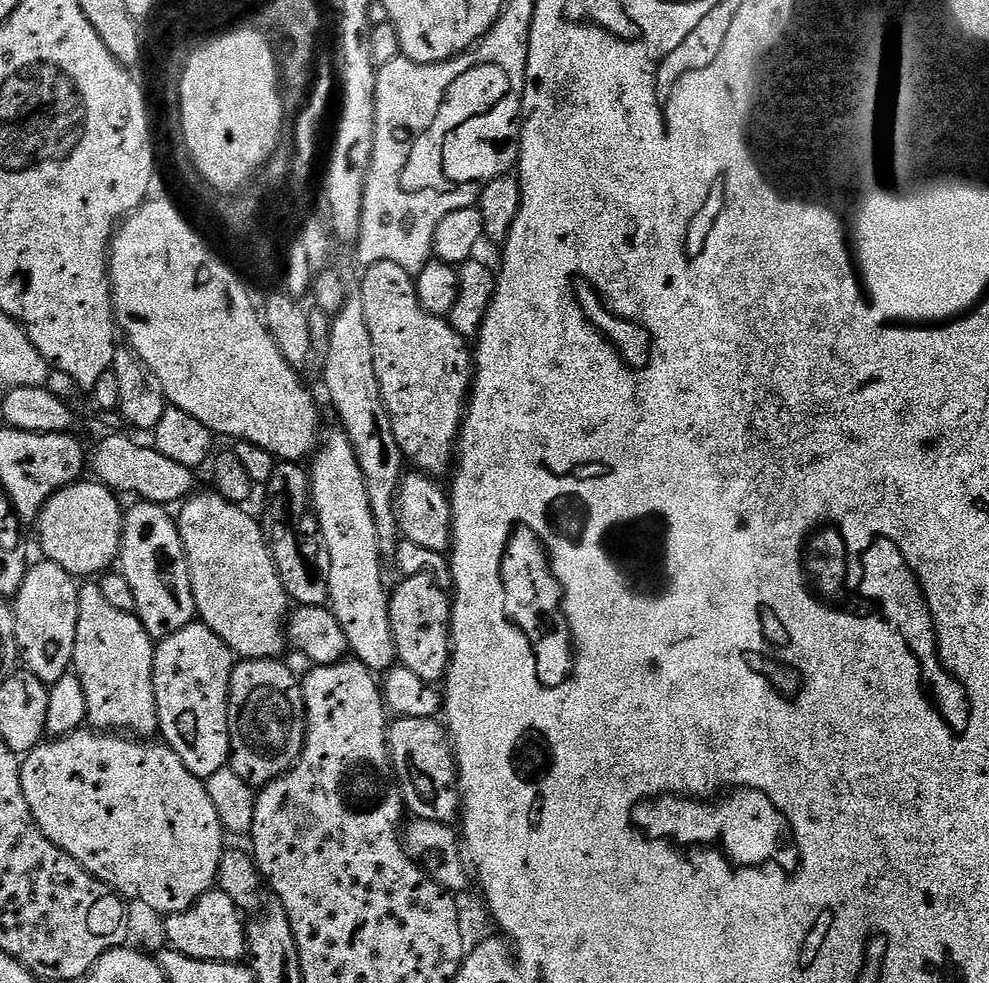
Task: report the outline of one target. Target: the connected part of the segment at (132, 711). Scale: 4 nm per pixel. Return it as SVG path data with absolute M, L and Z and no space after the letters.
M84 582L79 589L78 630L72 663L75 675L82 682L82 690L86 690L87 723L93 729L107 730L112 734L155 737L160 719L156 713L152 681L156 657L152 637L142 626L139 616L117 610L106 602L99 583Z

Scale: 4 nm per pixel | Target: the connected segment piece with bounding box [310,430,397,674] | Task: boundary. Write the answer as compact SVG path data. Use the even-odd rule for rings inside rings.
M336 430L327 440L328 437L319 445L318 451L310 460L310 504L313 513L318 514L320 530L328 546L330 566L326 571L329 605L345 632L349 651L355 659L362 661L374 674L384 674L397 663L396 644L393 642L393 630L390 626L390 596L382 580L382 553L373 512L370 510L370 498L366 494L364 475L348 437L343 431Z

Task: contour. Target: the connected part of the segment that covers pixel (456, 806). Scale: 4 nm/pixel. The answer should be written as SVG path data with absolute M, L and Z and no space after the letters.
M409 716L393 719L388 729L388 752L392 755L404 807L415 819L452 824L455 816L457 819L461 815L462 789L456 754L450 733L439 719Z

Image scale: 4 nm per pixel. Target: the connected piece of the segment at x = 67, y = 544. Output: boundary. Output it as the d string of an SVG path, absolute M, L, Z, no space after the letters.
M82 483L61 488L44 503L38 517L40 548L51 563L62 566L73 578L92 578L109 571L120 559L125 509L116 501L117 493L105 484Z

